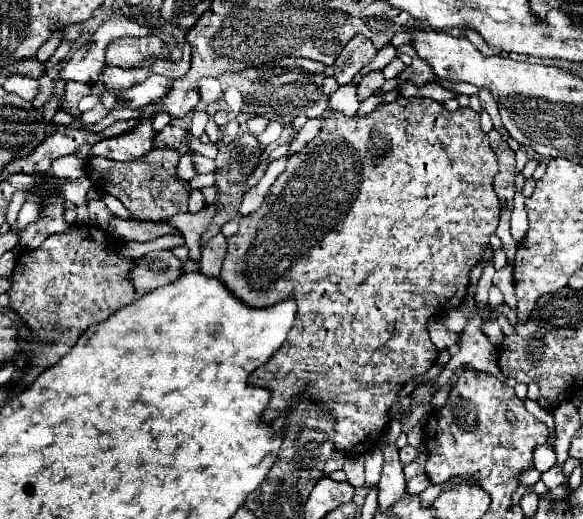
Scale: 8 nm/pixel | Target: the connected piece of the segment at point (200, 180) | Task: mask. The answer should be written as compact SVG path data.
M205 173L205 175L193 177L193 179L189 181L189 187L191 187L191 189L203 189L203 187L209 187L209 185L213 185L213 183L215 183L215 177L213 177L213 173Z

